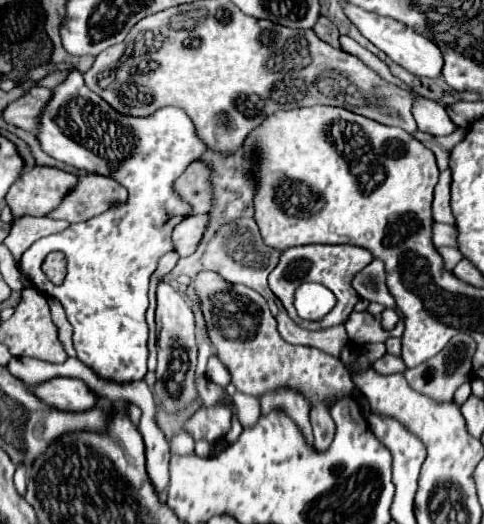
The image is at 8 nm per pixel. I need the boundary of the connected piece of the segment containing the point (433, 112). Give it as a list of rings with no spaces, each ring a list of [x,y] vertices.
[[[420,97],[418,105],[414,109],[416,109],[414,115],[416,115],[416,123],[418,123],[420,131],[432,133],[432,135],[450,135],[458,129],[458,125],[450,119],[446,109],[442,105],[438,105],[436,101]]]

